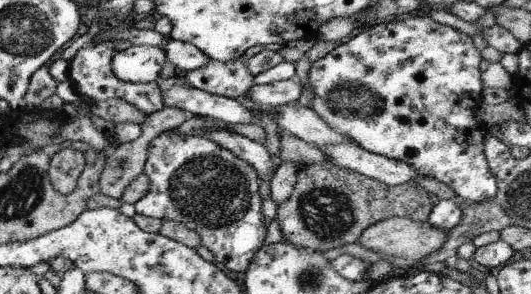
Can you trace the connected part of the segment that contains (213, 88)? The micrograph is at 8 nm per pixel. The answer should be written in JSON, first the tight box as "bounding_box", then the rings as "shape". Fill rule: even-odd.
{"bounding_box":[181,47,255,99],"shape":[[[255,47],[250,48],[241,58],[227,64],[210,59],[204,67],[184,73],[181,77],[190,87],[197,90],[228,99],[242,99],[254,85],[246,63],[251,55],[255,55],[255,51]]]}

